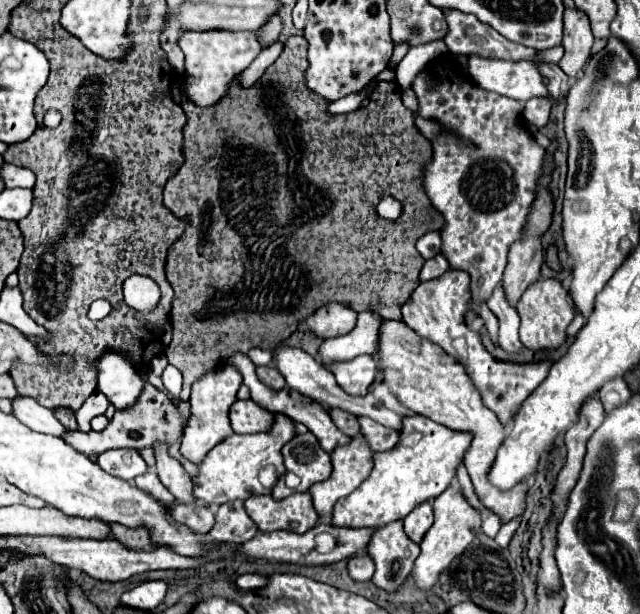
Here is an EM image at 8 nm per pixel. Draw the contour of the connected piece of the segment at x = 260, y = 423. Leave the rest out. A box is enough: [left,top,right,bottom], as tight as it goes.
[230,400,274,434]

